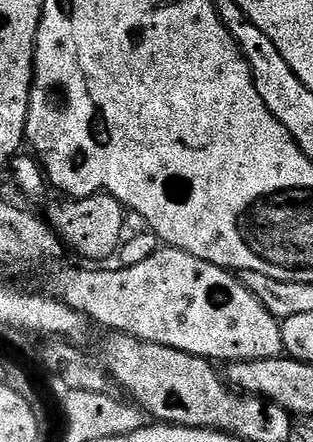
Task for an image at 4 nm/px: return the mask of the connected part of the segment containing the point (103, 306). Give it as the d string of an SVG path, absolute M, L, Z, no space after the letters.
M161 247L150 259L116 269L108 267L84 267L88 269L64 269L56 281L55 296L89 322L112 329L113 334L137 337L148 345L161 345L188 353L192 357L204 357L213 363L233 361L261 361L279 357L284 353L280 321L262 305L241 282L235 272L206 263L198 255L190 255L184 249Z

